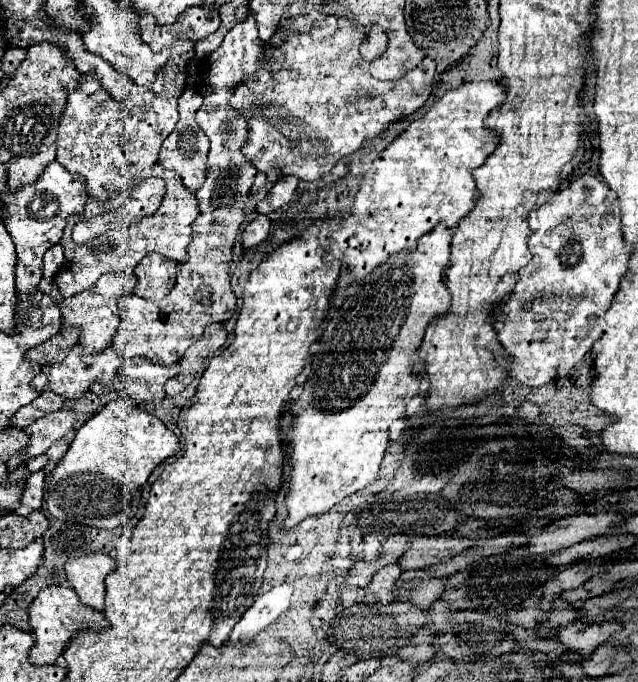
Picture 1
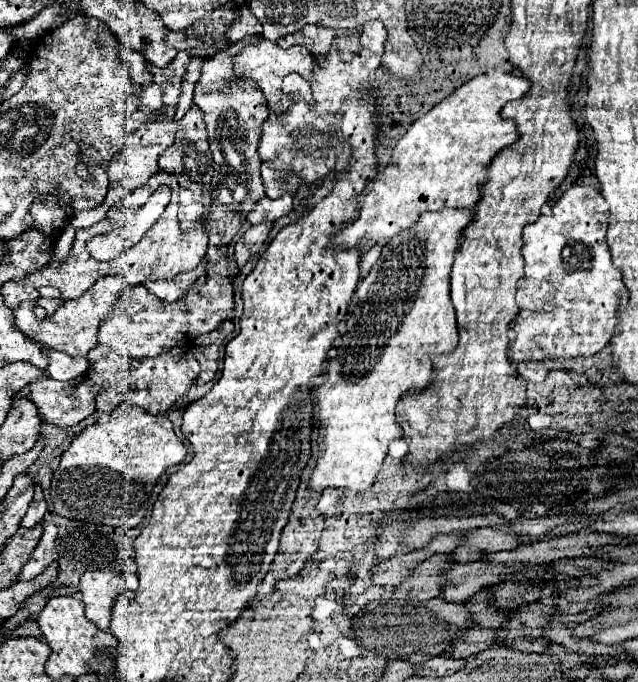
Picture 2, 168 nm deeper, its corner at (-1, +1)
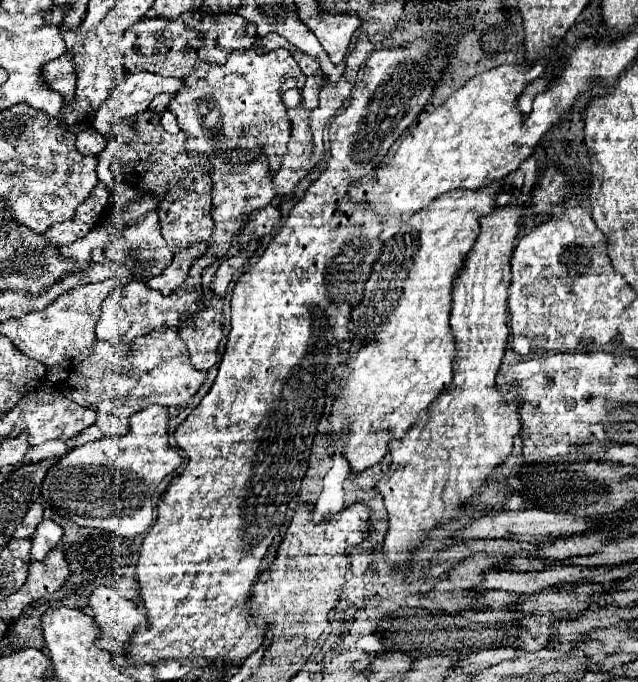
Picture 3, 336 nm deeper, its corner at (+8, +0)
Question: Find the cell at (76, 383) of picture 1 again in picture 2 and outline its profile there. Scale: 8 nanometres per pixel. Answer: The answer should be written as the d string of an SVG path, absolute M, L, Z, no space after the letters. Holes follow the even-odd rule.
M45 376L45 378L33 382L31 386L23 386L23 390L19 390L17 396L35 402L35 406L39 408L39 414L47 422L53 422L57 426L73 426L73 424L79 424L83 418L87 418L95 410L95 396L99 392L101 392L101 388L95 384L89 384L89 378L85 378L85 376L79 376L69 382L57 382L49 376Z

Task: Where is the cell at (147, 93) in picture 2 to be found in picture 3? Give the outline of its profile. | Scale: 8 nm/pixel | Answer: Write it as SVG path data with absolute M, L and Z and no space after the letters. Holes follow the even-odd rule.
M158 95L158 97L150 103L150 111L156 111L158 115L162 115L162 113L168 109L168 105L170 105L172 99L174 99L172 95Z

